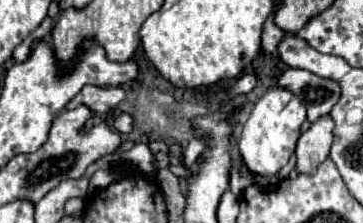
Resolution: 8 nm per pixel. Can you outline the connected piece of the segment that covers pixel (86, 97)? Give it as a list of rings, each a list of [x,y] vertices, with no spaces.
[[[86,85],[68,105],[66,109],[74,109],[78,105],[88,105],[96,115],[106,115],[118,107],[118,103],[126,97],[122,87],[94,87]]]

